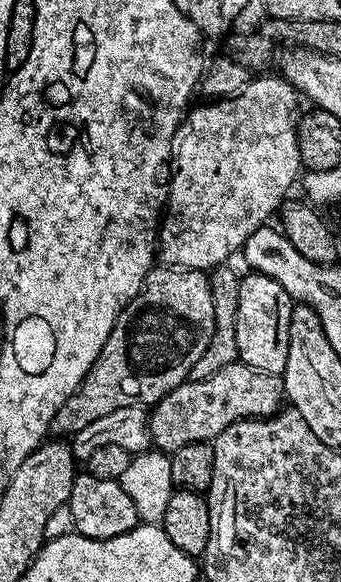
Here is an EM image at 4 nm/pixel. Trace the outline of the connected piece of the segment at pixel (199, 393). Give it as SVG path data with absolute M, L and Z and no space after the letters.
M240 362L223 366L219 374L202 380L186 380L175 386L149 412L149 439L156 451L171 454L191 442L216 440L227 426L240 420L264 420L281 411L285 381L281 376L255 370Z

